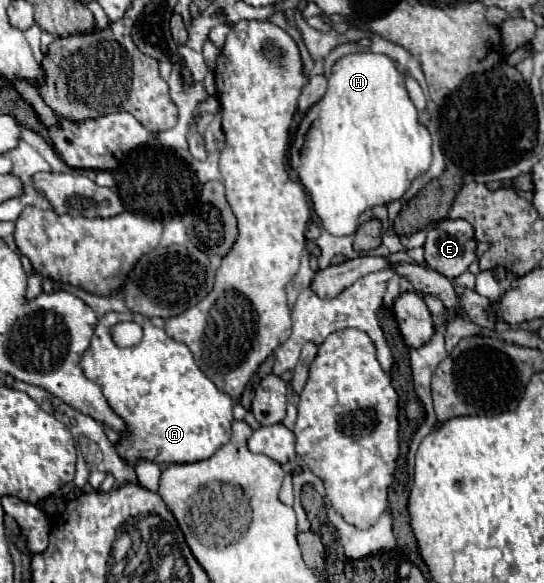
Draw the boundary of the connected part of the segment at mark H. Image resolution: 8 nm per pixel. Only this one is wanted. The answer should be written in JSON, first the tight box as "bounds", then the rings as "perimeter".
{"bounds":[290,52,430,236],"perimeter":[[[362,52],[338,60],[328,78],[324,98],[310,108],[304,120],[308,120],[308,130],[300,132],[292,144],[290,166],[298,172],[324,228],[334,236],[354,234],[358,228],[358,216],[364,210],[402,198],[410,182],[430,166],[430,134],[422,124],[418,124],[418,110],[408,98],[404,76],[384,54]]]}

